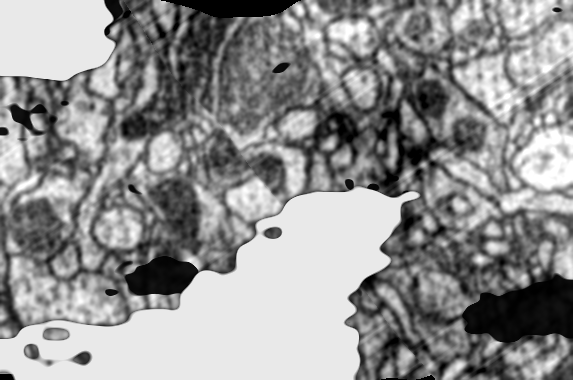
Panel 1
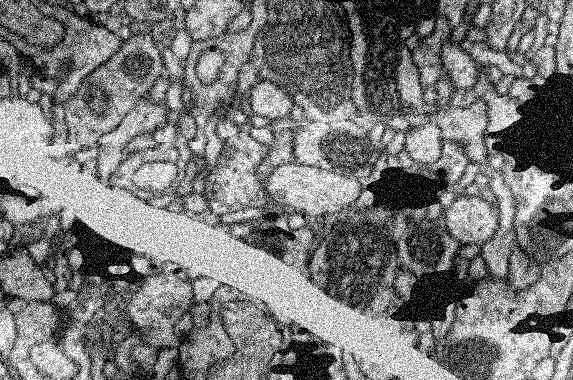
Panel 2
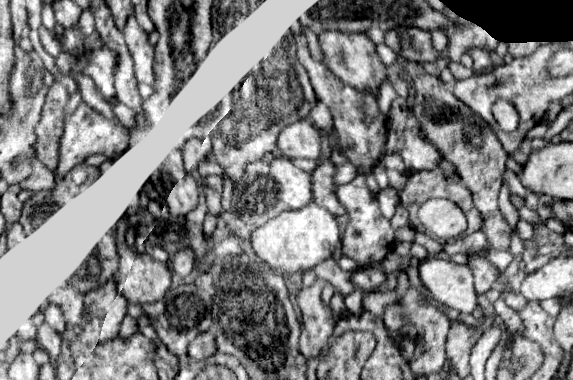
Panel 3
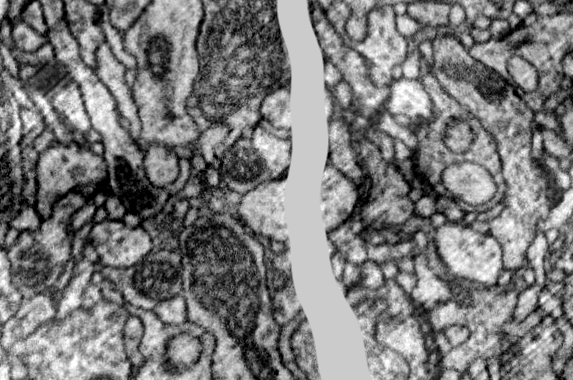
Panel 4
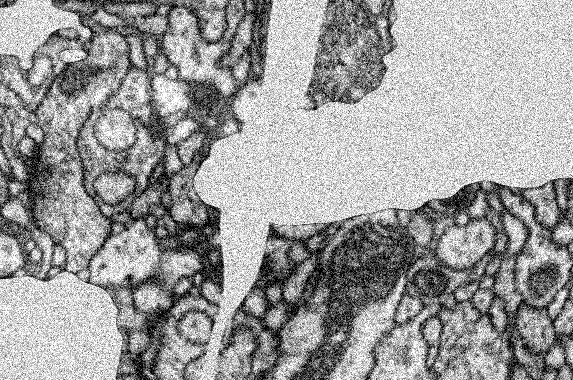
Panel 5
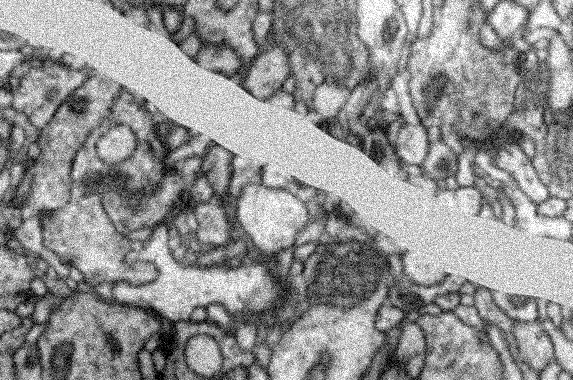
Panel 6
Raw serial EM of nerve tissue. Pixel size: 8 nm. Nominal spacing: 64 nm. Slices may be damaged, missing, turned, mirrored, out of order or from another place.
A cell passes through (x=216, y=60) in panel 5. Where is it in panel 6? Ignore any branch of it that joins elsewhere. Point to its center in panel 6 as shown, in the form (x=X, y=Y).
(x=215, y=26)

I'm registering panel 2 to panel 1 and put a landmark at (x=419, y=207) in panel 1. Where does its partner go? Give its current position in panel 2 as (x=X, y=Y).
(x=188, y=178)

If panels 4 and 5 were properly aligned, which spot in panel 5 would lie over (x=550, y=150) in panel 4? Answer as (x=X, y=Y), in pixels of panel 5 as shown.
(x=33, y=152)

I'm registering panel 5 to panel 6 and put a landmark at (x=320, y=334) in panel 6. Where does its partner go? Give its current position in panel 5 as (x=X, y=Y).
(x=338, y=318)

